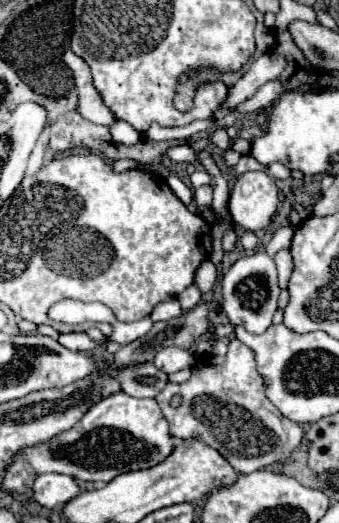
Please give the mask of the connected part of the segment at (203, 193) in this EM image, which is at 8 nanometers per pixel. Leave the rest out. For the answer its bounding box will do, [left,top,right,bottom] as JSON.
[193,185,213,213]

